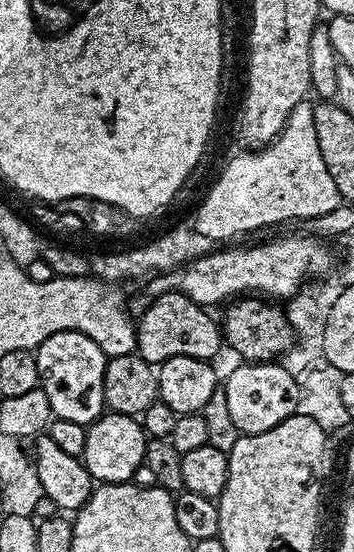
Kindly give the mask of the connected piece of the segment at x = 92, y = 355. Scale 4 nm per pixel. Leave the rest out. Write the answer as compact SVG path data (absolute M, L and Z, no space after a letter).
M75 329L61 331L46 337L33 354L39 372L38 388L48 396L49 407L55 417L88 426L103 416L103 380L109 358L97 343L93 343L93 339Z

